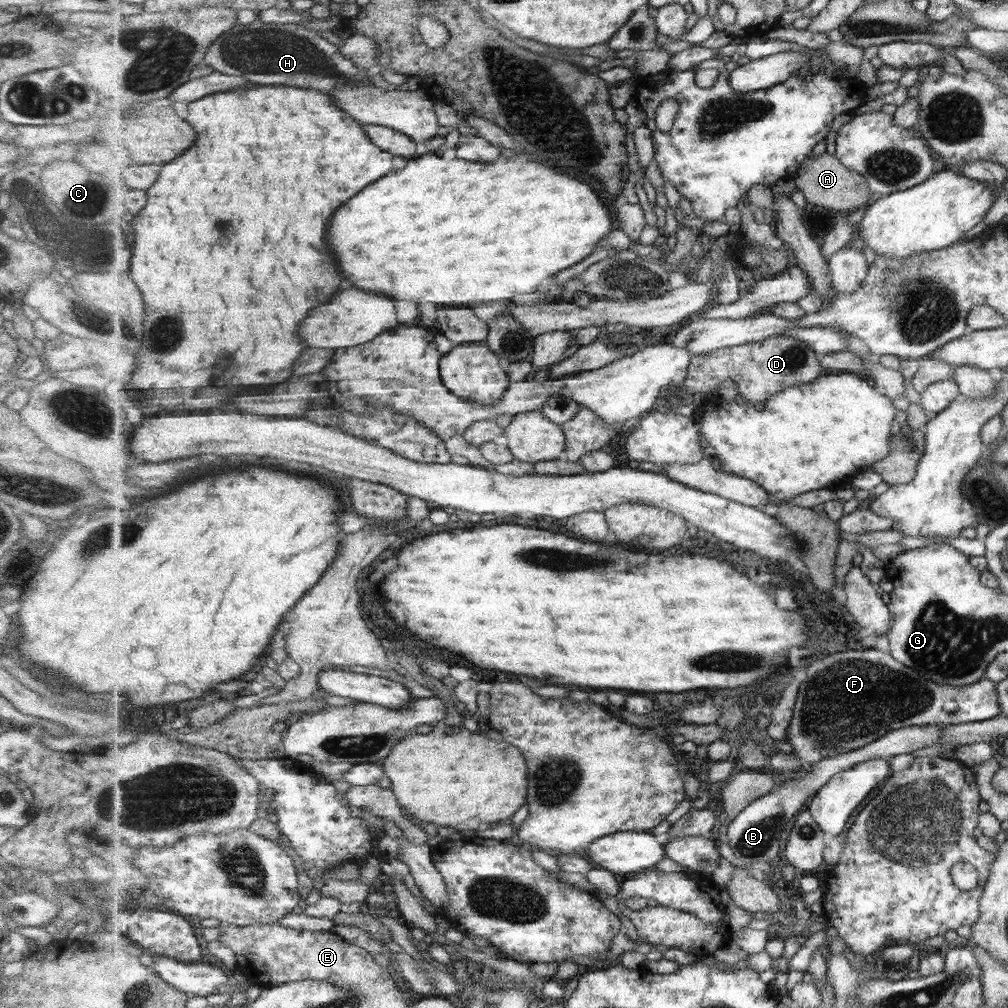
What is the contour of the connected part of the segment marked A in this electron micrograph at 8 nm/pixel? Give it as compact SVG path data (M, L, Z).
M824 152L819 157L807 158L800 166L794 182L797 188L805 193L807 201L811 205L823 207L829 210L839 210L847 215L861 207L868 207L875 196L864 174L845 166L835 155Z

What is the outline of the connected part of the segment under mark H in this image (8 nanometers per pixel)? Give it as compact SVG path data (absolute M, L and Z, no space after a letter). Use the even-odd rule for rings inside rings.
M257 19L248 25L238 23L222 34L209 47L205 64L261 85L291 85L326 93L346 86L371 86L367 79L368 70L359 68L351 58L341 55L339 45L331 44L301 22L274 24Z

